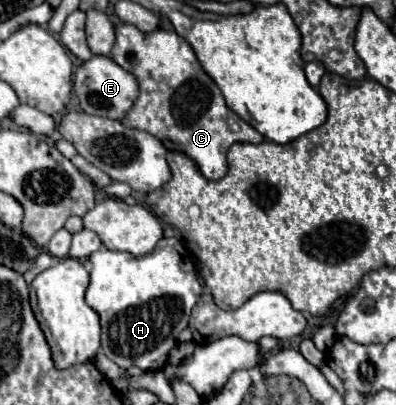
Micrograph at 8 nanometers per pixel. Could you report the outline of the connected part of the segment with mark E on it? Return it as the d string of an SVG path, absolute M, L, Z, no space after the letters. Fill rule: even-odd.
M93 56L91 60L83 62L83 66L79 66L75 72L73 88L83 112L111 120L123 120L139 96L139 82L135 82L135 76L127 74L127 70L107 56Z

